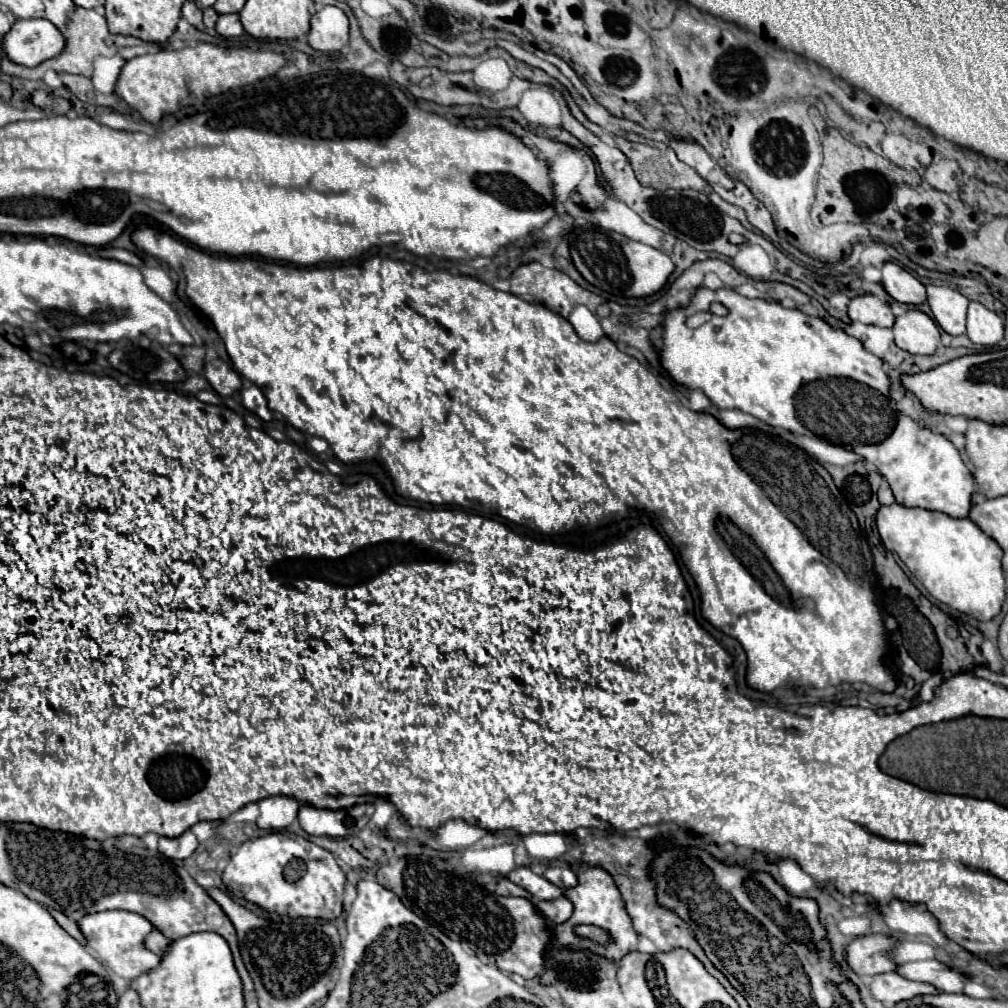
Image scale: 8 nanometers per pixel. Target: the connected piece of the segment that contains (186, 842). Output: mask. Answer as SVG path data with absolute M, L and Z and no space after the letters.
M191 830L183 832L177 838L159 838L159 852L171 860L189 858L197 848L197 838Z

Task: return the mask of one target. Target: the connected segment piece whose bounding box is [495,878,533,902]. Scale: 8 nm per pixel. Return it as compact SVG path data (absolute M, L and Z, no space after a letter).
M501 878L495 886L495 892L501 896L521 896L521 898L529 898L533 902L533 896L529 892L525 892L525 888L513 884L509 878Z

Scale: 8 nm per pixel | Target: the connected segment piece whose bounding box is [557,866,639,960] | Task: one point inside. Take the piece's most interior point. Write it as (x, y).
(597, 902)

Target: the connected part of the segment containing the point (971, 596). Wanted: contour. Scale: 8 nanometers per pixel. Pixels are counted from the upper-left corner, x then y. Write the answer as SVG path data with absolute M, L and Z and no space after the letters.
M901 504L881 506L877 514L877 530L881 536L881 542L887 550L895 552L905 566L911 570L911 574L923 582L923 586L929 590L933 598L939 602L973 616L977 620L991 620L999 614L1003 600L1005 600L1005 578L1001 570L1001 558L1003 550L999 544L989 538L973 520L969 518L951 518L943 512L931 512L923 508L907 508Z

